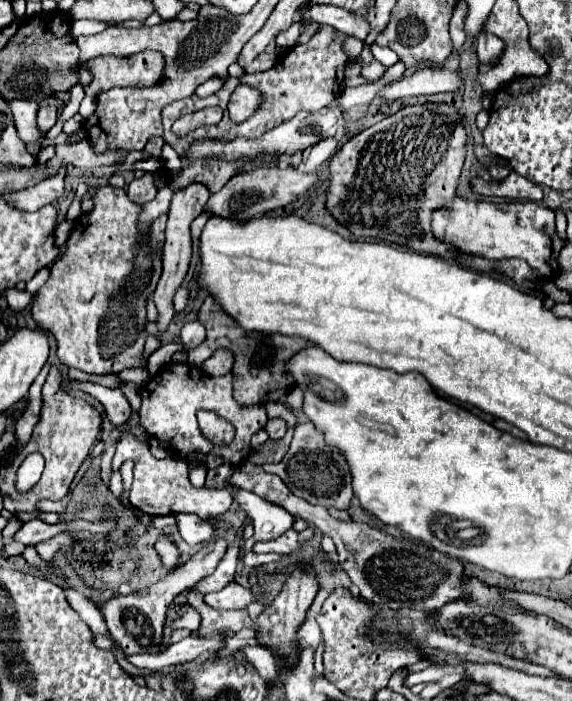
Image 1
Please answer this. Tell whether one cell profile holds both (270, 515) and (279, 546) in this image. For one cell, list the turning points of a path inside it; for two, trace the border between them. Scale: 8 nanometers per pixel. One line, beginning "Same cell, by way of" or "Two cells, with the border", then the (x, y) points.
Two cells, with the border (252, 550), (254, 543), (277, 539), (278, 537), (280, 537), (280, 535), (286, 533), (288, 529), (292, 528)

